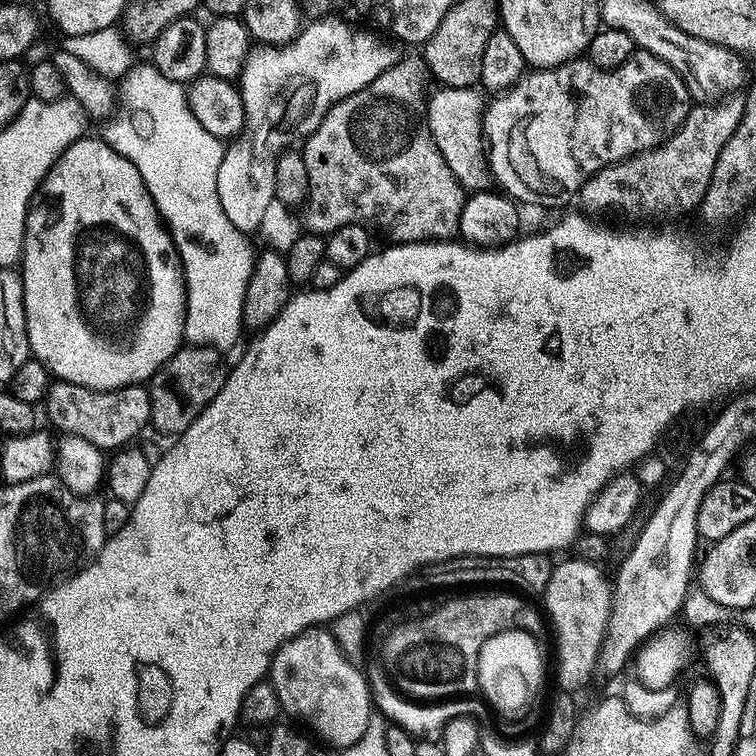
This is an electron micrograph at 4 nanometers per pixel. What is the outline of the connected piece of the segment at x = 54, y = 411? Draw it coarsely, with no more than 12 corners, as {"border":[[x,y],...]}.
{"border":[[49,383],[57,433],[101,450],[149,427],[147,387]]}

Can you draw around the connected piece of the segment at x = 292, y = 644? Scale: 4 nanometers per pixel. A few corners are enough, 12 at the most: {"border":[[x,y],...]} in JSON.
{"border":[[317,626],[272,656],[281,713],[333,749],[374,716],[365,673]]}

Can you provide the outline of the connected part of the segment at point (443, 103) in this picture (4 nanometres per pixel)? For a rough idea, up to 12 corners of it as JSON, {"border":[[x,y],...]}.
{"border":[[440,86],[428,125],[446,166],[469,193],[491,189],[486,100]]}

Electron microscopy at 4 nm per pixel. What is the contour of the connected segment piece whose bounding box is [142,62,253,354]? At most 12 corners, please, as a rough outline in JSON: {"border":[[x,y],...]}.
{"border":[[144,62],[146,190],[186,289],[184,340],[227,353],[253,241],[218,198],[225,145]]}

